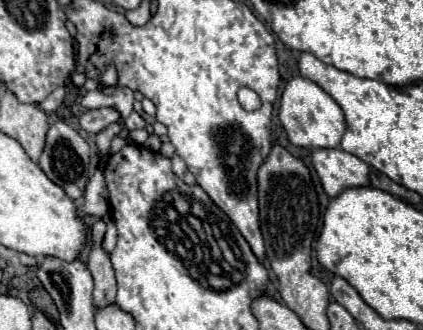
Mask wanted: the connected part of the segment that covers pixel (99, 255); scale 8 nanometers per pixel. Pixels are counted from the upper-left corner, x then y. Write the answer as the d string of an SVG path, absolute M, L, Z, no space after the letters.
M97 221L91 227L91 237L93 237L93 249L89 255L89 271L95 281L95 291L93 291L93 303L97 309L113 305L115 303L115 293L117 293L117 283L115 283L115 271L111 265L109 255L101 249L101 241L105 235L105 223Z

